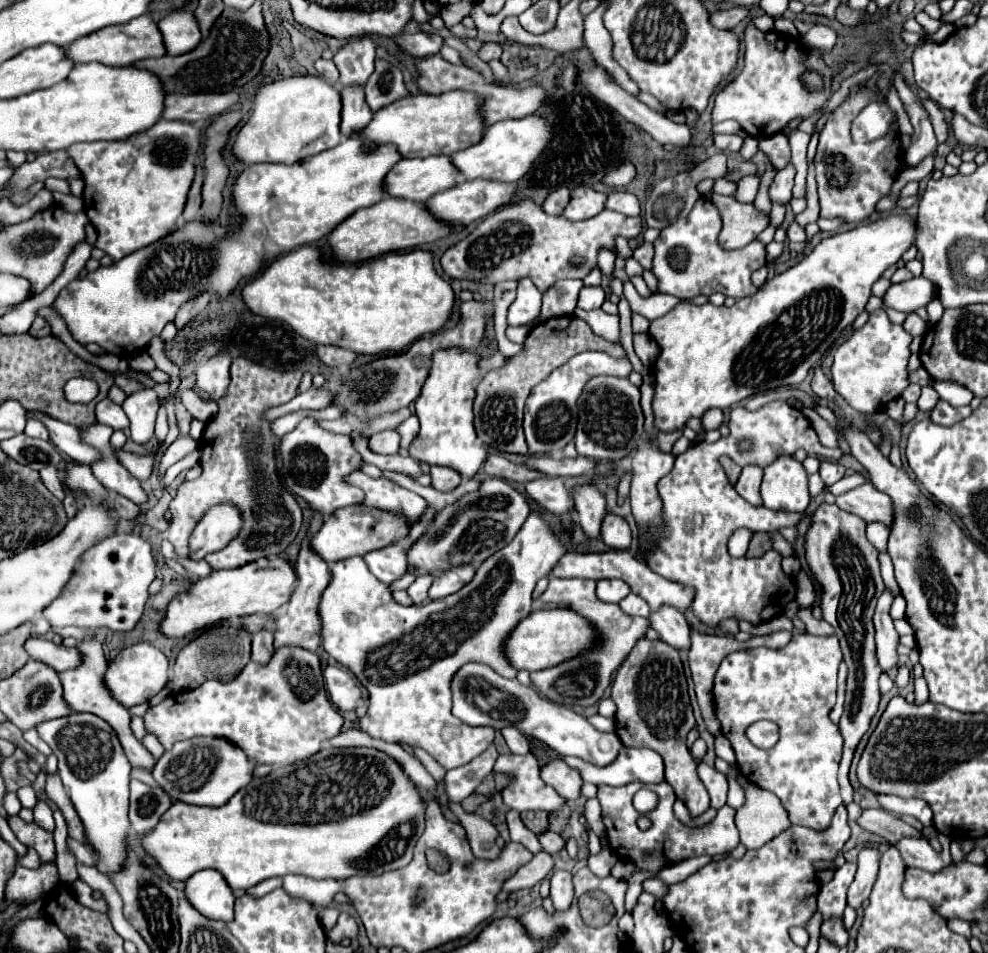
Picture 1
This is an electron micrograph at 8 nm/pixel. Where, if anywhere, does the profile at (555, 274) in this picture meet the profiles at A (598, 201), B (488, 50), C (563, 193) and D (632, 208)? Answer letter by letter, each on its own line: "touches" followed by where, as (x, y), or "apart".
A: touches (584, 219)
B: apart
C: touches (548, 213)
D: touches (622, 213)

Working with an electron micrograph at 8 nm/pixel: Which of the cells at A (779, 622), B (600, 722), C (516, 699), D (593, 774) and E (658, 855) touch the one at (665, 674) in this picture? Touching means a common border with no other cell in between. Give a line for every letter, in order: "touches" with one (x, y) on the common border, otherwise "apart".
A: apart
B: touches (615, 724)
C: touches (620, 738)
D: touches (652, 750)
E: touches (672, 787)

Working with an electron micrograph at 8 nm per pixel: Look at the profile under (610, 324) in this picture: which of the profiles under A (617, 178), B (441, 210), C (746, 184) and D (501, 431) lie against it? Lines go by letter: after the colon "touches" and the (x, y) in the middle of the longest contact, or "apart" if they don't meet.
A: apart
B: apart
C: apart
D: touches (592, 330)

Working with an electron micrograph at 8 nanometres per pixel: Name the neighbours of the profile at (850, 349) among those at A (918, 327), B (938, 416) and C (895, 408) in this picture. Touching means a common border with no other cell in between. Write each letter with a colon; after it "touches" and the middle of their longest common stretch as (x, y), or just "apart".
A: touches (906, 331)
B: apart
C: touches (892, 400)

